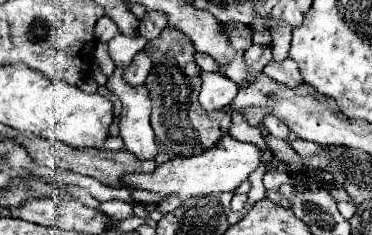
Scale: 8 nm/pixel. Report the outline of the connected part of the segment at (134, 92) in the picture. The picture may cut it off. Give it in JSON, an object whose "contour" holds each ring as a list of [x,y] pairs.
{"contour":[[[115,67],[113,75],[107,77],[105,87],[121,101],[119,133],[125,141],[125,149],[137,155],[139,159],[155,159],[157,145],[155,145],[155,133],[149,123],[151,99],[147,87],[129,85],[123,79],[123,69],[119,67]]]}

